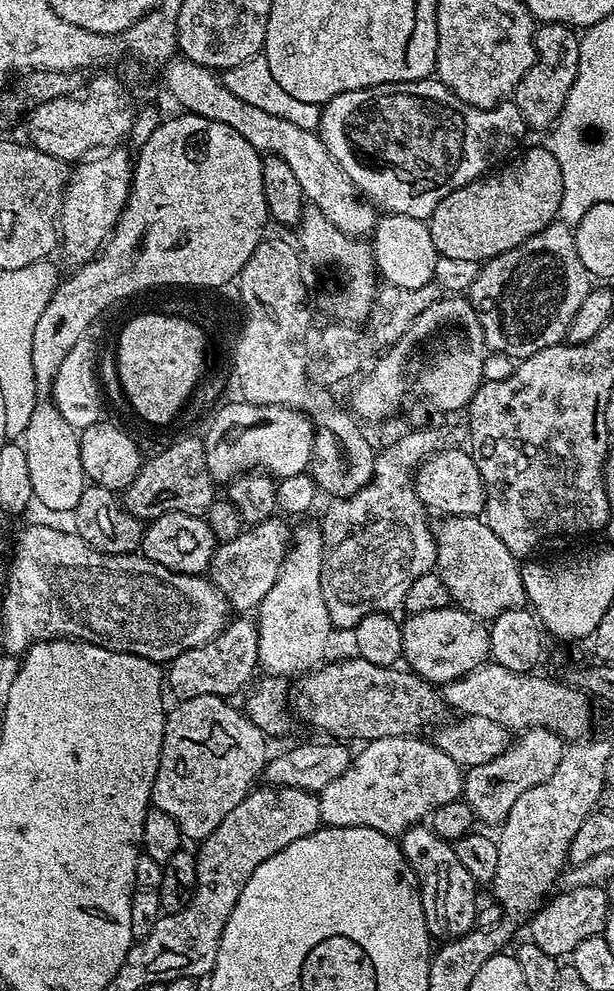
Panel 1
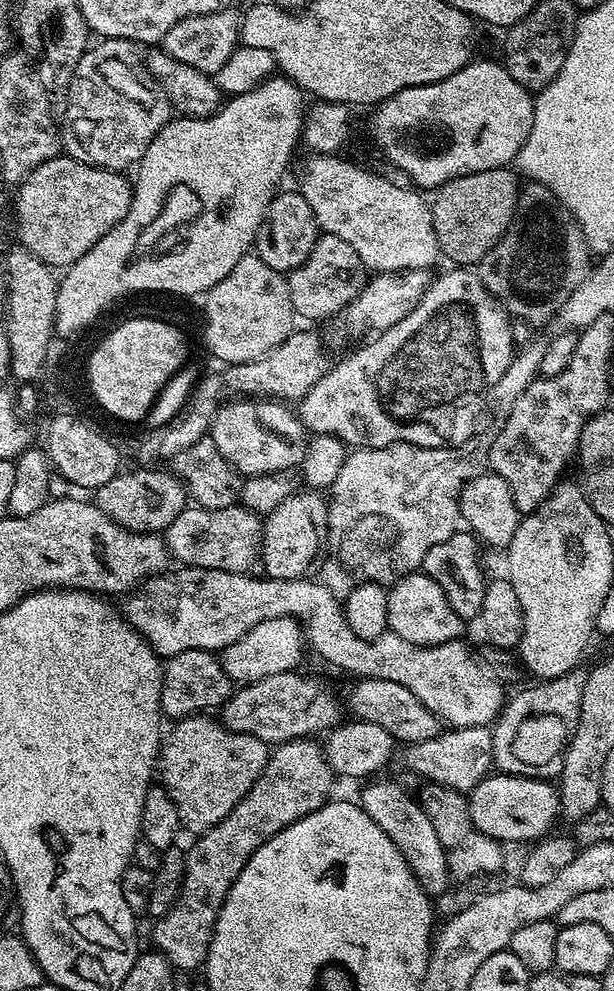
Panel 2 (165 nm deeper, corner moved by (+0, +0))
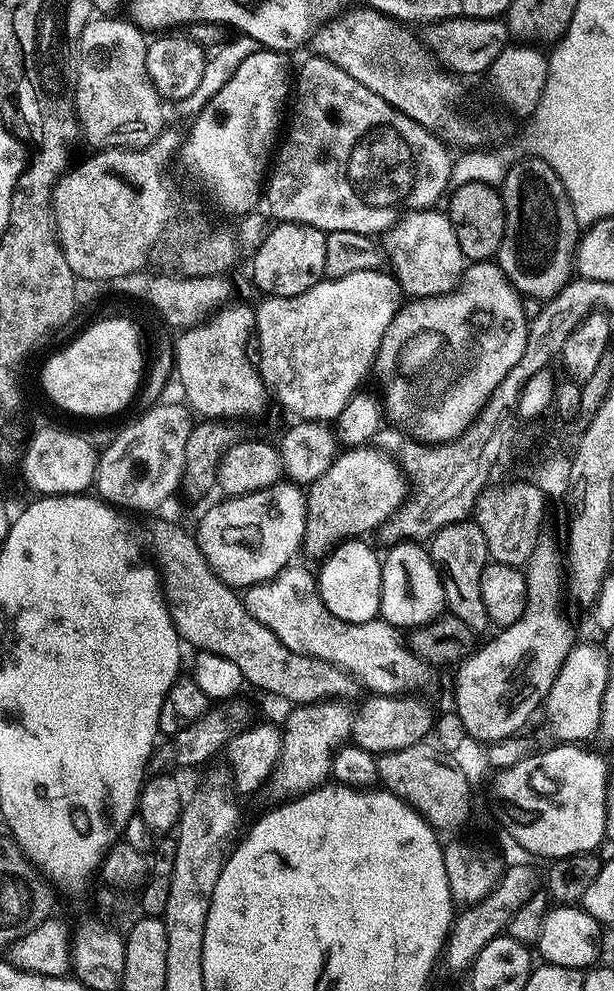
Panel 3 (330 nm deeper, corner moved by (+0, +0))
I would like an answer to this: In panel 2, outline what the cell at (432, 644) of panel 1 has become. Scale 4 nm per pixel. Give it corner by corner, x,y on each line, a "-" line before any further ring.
417,570
408,576
401,576
388,588
388,631
398,634
398,638
406,638
406,642
429,648
461,639
465,635
464,628
465,621
454,614
454,610
450,610
450,602
446,602
442,586
424,575
423,571

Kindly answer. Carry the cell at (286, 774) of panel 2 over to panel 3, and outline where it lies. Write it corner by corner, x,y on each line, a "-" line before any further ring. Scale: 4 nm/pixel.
324,700
321,704
302,704
291,709
292,713
282,723
282,735
280,738
280,757
276,763
276,769
268,777
262,796
270,802
287,802
295,800
298,796
304,796
307,792
321,787
332,775
332,758
337,751
349,743
352,734
353,709
344,702

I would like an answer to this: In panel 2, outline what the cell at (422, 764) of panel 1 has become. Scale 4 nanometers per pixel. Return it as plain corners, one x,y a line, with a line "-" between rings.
482,726
452,728
441,731
433,740
424,740
421,744
405,747
404,764
412,772
417,772
428,782
452,788
455,792
471,792
478,782
489,775
492,763
492,729

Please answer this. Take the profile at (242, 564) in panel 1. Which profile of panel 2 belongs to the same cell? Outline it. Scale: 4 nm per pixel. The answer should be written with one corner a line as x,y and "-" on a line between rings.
316,490
293,491
286,502
278,502
274,510
262,520
262,568
263,575
273,580
303,580
312,567
321,563
328,547
328,501

